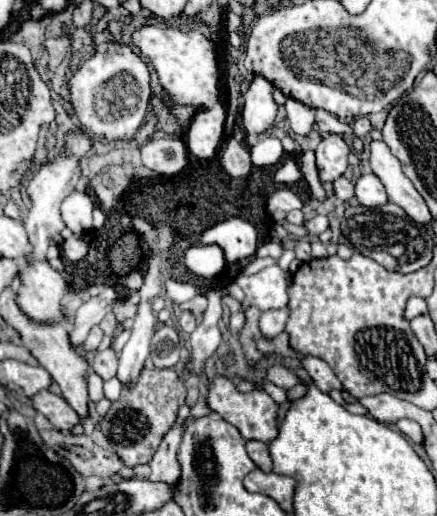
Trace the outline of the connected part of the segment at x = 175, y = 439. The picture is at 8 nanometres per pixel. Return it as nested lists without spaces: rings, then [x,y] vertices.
[[[187,421],[177,423],[163,437],[157,453],[153,455],[153,459],[149,463],[151,465],[151,477],[149,477],[151,481],[165,481],[171,485],[175,485],[179,481],[181,465],[177,461],[177,451],[179,451],[179,445],[183,441],[185,427],[187,427]]]

